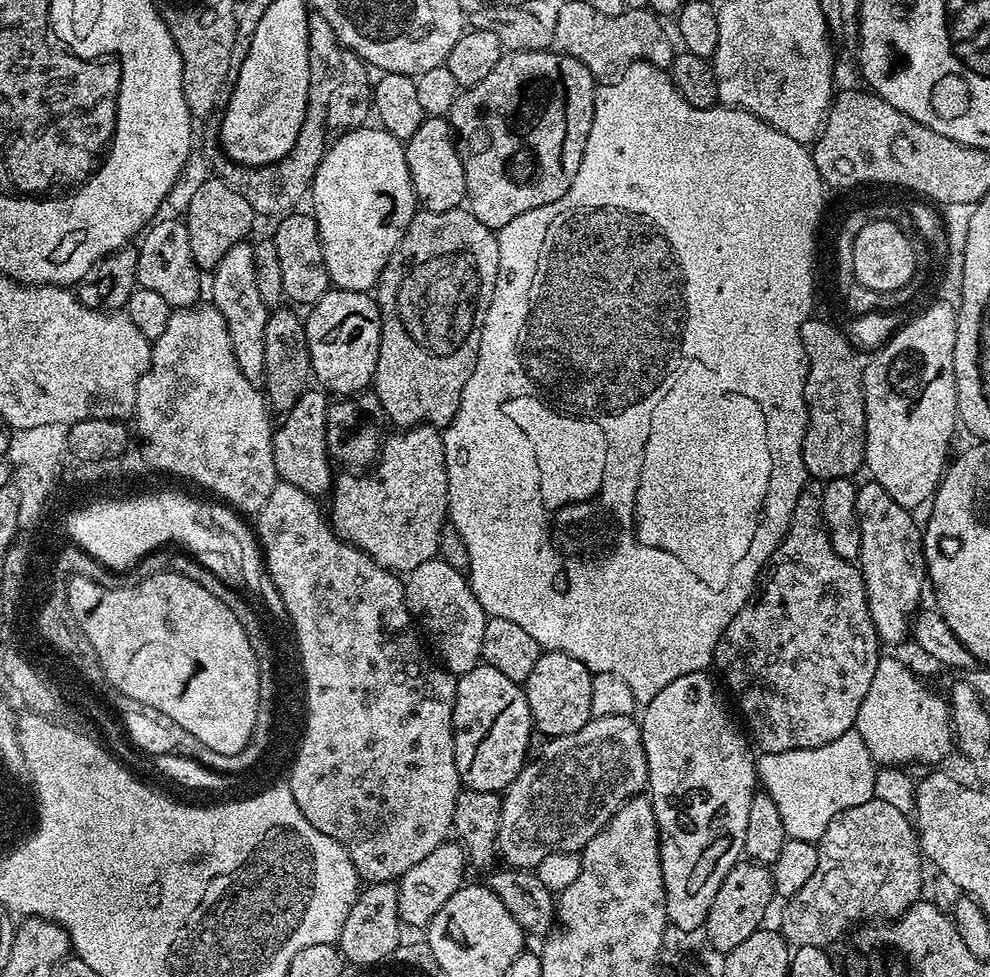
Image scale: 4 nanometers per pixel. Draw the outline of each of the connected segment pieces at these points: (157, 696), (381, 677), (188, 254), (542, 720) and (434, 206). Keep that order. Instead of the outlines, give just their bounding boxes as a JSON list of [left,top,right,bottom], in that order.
[[66,571,260,756],[254,482,462,884],[136,219,202,310],[522,651,593,738],[404,115,468,212]]

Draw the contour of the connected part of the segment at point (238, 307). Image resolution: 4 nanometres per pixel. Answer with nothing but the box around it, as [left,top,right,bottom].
[211,242,270,386]

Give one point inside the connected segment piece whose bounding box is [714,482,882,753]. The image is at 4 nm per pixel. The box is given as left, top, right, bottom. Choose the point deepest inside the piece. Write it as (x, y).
(799, 657)

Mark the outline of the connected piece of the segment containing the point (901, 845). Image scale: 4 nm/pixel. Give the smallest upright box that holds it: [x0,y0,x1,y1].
[778,798,926,949]

